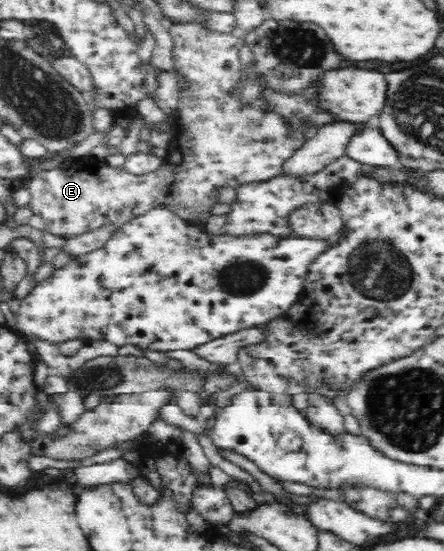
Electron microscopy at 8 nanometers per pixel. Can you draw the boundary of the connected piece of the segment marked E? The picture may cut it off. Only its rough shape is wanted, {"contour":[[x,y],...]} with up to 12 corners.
{"contour":[[173,23],[190,83],[161,170],[86,160],[25,186],[45,229],[120,228],[160,203],[202,226],[306,140],[241,107],[240,32]]}

